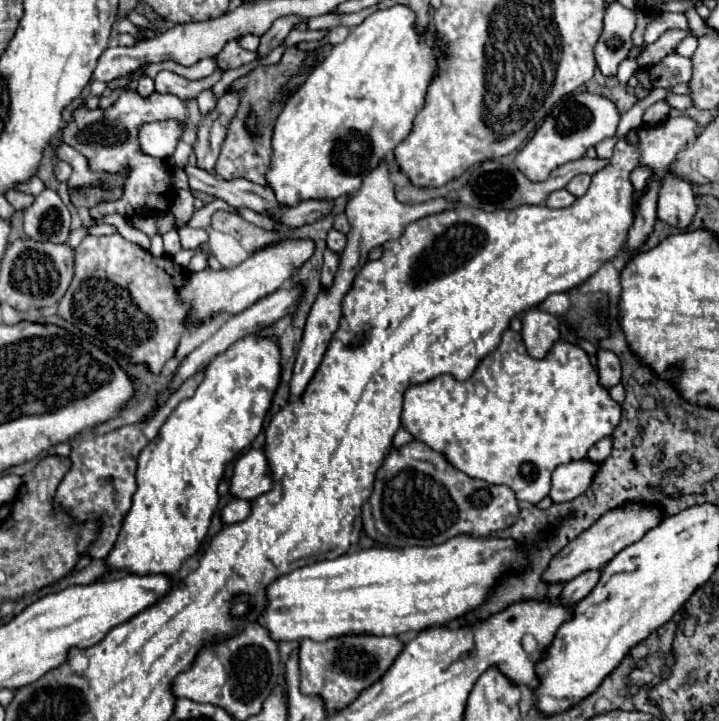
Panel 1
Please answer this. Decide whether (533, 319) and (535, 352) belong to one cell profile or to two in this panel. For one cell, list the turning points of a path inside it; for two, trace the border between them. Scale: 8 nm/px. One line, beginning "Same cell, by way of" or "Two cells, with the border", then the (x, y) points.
Same cell, by way of (533, 342)

